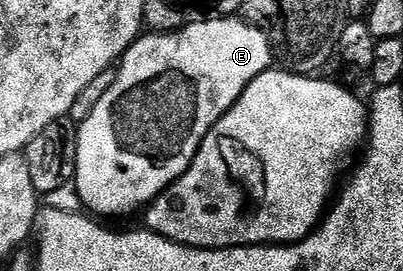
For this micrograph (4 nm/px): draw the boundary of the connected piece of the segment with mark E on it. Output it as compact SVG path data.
M206 17L180 31L142 34L121 56L115 85L103 93L99 105L91 109L91 117L78 126L78 197L97 217L129 215L148 207L188 169L209 130L233 108L247 85L274 63L269 38L241 17Z

